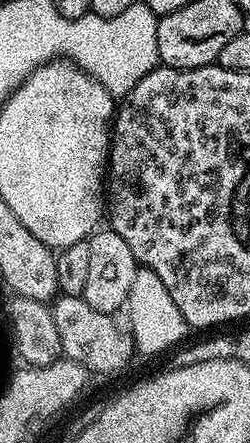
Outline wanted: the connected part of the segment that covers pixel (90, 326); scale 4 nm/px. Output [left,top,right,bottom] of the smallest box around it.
[51,294,136,374]

